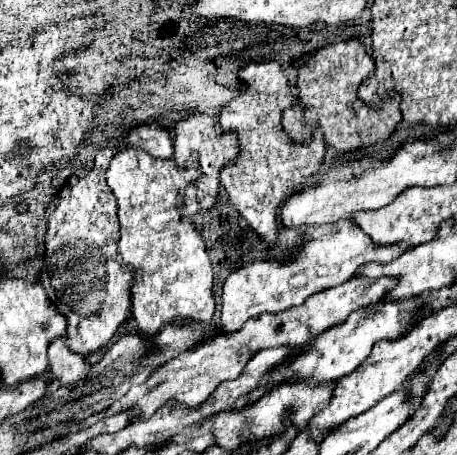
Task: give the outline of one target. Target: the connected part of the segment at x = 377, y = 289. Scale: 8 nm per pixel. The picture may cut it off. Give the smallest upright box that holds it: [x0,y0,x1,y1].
[97,278,393,420]

